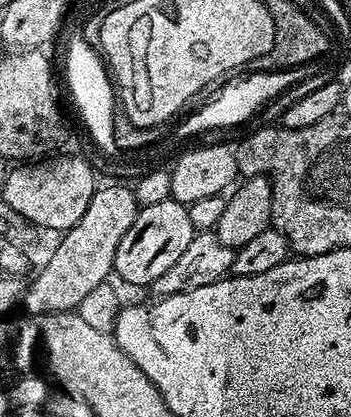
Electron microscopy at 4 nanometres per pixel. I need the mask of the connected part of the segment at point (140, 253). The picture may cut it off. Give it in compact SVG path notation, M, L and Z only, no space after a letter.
M175 200L163 203L151 203L138 208L135 223L127 227L127 235L119 239L119 251L115 251L113 273L121 276L129 285L152 286L163 271L175 267L179 255L187 251L195 230L191 227L191 215L188 208Z

